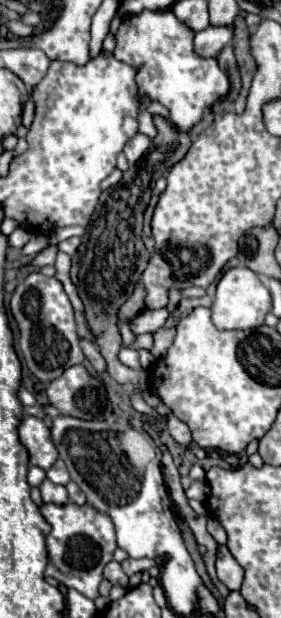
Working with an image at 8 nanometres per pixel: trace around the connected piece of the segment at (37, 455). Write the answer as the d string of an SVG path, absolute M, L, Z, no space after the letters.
M26 416L18 432L20 432L20 442L30 452L30 464L42 470L48 470L56 462L58 452L56 452L56 446L52 442L50 428L46 426L46 422L34 416Z

